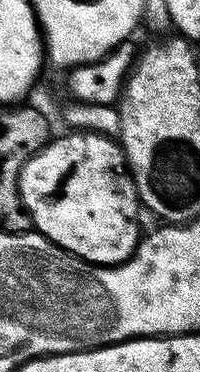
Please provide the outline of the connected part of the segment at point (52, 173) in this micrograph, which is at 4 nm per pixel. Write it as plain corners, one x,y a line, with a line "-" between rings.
76,129
68,132
70,135
61,135
54,138
41,151
37,151
23,165
21,176
17,184
21,190
21,204
25,207
25,212
29,215
32,226
40,234
46,235
57,247
62,247
64,251
69,251
72,255
78,255
81,259
86,259
88,263
96,263
99,267
115,267
118,263
125,263
133,256
137,250
139,234
137,235
137,211
139,212
139,200
137,190
133,187
133,178
129,176
129,168
125,166
125,152
110,136
101,135
98,131
79,131

